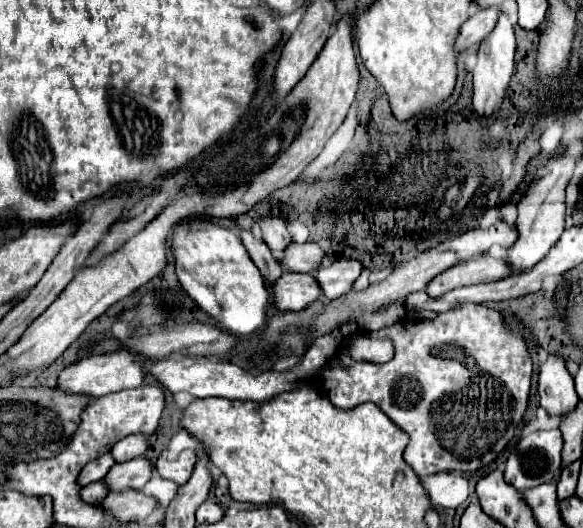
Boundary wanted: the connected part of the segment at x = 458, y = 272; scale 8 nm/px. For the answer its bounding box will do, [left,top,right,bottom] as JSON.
[425,256,515,298]

